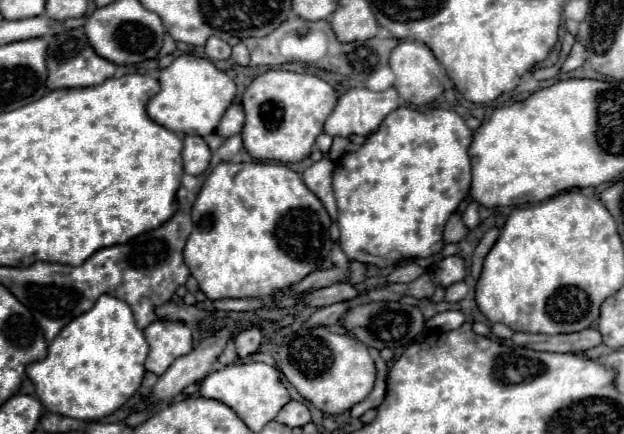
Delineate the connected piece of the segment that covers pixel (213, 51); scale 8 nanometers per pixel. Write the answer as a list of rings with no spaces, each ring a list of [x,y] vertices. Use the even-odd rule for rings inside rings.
[[[210,37],[206,41],[206,57],[212,59],[212,61],[224,61],[230,57],[230,51],[232,47],[226,43],[226,41],[220,41],[218,37]]]

